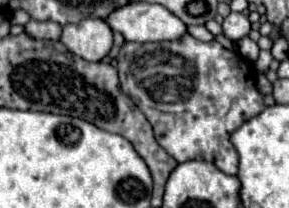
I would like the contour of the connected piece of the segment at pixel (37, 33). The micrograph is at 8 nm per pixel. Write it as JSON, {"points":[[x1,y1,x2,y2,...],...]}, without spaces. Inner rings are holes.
{"points":[[29,20,25,24,25,34,29,34,31,38,41,38,41,40,59,40,61,36,61,26,55,22,37,22,37,20]]}

